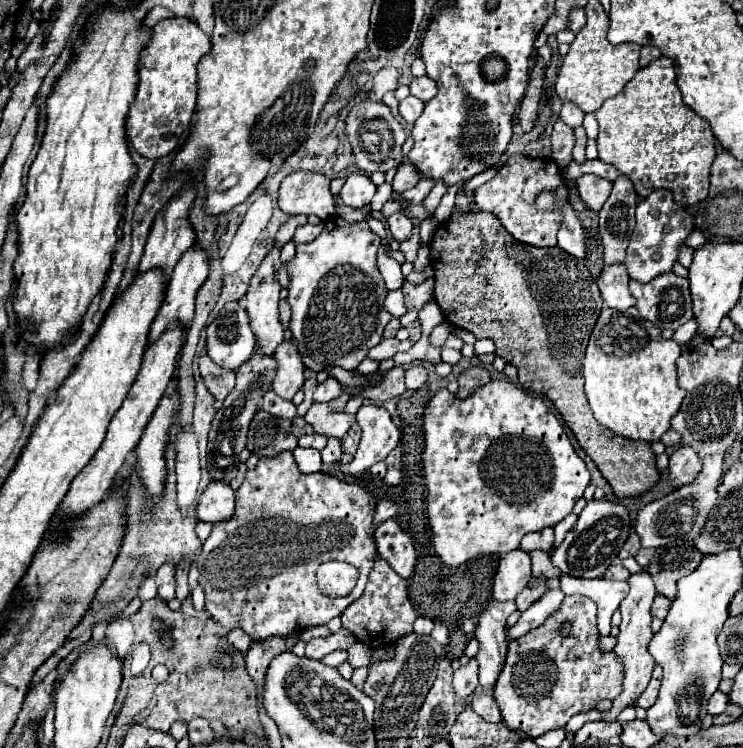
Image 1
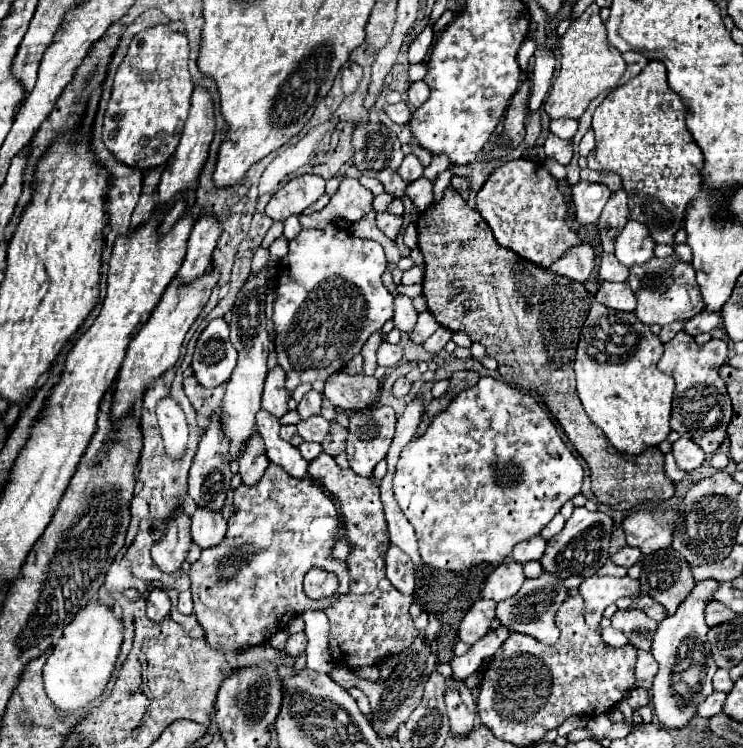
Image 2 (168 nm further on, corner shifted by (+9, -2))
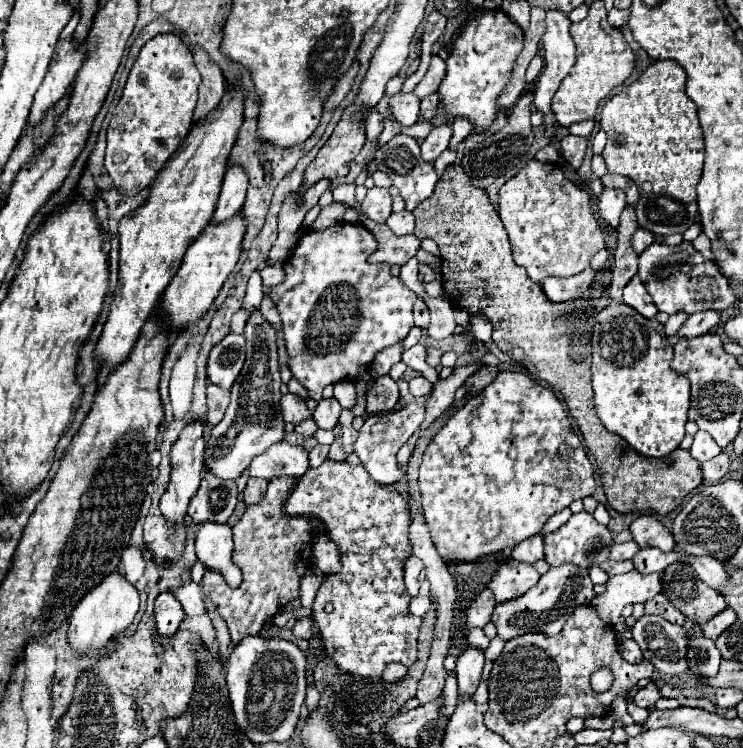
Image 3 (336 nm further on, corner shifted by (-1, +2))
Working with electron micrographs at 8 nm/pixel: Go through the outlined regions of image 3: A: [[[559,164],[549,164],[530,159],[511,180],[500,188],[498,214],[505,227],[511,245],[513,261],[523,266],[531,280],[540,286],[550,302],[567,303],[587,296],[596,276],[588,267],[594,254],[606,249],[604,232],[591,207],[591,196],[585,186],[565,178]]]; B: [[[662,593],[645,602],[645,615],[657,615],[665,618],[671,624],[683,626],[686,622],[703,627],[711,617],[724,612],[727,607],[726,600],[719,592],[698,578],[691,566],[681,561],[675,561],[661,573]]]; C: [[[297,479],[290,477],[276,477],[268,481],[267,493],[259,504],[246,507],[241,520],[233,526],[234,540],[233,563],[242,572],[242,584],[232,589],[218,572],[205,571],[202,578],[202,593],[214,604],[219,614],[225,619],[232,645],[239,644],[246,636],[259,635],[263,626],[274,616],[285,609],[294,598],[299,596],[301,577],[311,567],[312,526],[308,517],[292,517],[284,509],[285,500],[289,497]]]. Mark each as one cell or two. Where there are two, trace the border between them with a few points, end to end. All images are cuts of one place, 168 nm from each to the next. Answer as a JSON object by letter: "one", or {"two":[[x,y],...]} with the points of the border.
{"A":{"two":[[588,267],[578,274],[567,277],[547,276],[540,283]]},"B":{"two":[[662,592],[676,607],[688,621]]},"C":"one"}

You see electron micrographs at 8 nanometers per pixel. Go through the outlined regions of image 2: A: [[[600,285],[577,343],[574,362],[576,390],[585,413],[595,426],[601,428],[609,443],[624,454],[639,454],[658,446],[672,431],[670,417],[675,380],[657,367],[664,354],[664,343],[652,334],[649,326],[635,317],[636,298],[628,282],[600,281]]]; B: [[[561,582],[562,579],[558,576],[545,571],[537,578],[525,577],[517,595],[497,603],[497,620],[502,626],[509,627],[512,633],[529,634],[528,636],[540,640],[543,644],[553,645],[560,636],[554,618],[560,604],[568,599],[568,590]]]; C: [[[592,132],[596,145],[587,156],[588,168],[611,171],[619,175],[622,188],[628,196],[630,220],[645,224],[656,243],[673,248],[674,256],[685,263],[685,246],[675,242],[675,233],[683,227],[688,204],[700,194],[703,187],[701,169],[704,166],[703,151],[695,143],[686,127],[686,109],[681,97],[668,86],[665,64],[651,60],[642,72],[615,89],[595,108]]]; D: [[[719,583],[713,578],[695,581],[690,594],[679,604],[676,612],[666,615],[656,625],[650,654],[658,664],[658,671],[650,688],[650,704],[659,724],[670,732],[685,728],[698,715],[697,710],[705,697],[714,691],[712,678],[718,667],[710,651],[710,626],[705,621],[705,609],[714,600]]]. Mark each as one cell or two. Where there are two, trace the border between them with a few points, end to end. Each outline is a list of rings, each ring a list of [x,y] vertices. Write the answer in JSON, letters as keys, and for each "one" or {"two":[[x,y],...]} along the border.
{"A":{"two":[[593,300],[613,309],[633,312]]},"B":"one","C":"one","D":"one"}

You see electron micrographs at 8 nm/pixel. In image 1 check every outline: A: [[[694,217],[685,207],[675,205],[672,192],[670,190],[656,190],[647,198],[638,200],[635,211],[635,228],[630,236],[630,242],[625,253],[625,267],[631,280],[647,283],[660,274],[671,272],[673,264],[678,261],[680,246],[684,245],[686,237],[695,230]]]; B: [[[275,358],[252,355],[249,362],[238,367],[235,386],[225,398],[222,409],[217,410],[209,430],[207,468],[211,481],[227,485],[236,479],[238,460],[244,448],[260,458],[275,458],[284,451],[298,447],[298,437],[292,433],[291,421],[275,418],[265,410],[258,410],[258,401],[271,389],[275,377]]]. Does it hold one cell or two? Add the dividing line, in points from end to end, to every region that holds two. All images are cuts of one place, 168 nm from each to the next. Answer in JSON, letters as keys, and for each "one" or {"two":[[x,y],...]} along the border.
{"A":"one","B":{"two":[[257,409],[248,425],[245,446]]}}

